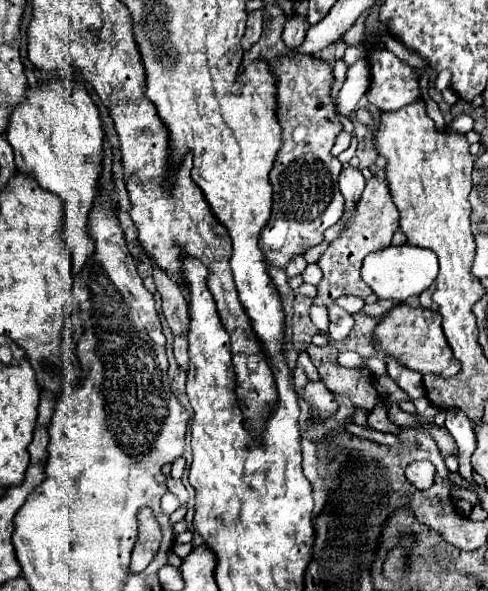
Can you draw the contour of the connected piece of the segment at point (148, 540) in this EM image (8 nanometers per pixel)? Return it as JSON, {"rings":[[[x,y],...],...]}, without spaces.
{"rings":[[[141,507],[139,509],[137,523],[139,523],[139,535],[137,535],[133,553],[131,553],[131,563],[129,563],[129,571],[131,573],[143,571],[151,563],[151,559],[153,559],[155,551],[159,549],[159,543],[161,543],[159,523],[153,517],[149,507]]]}

